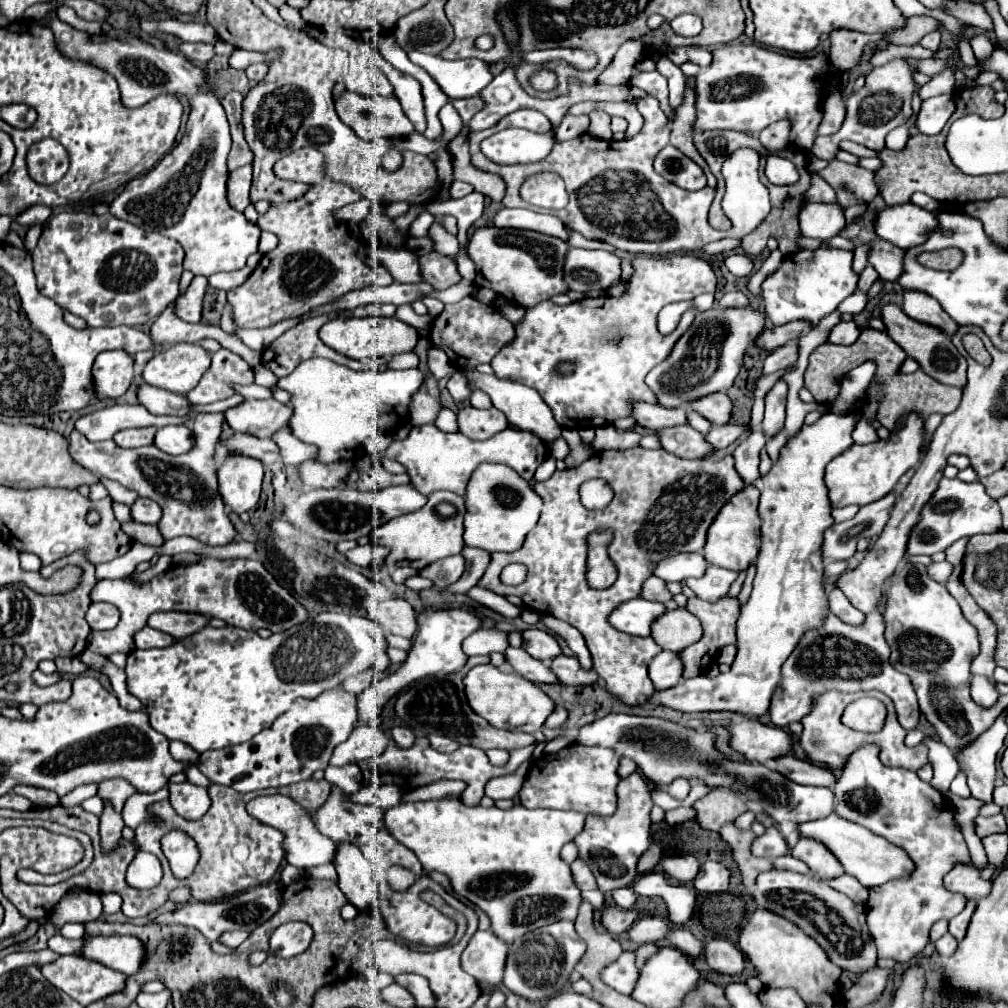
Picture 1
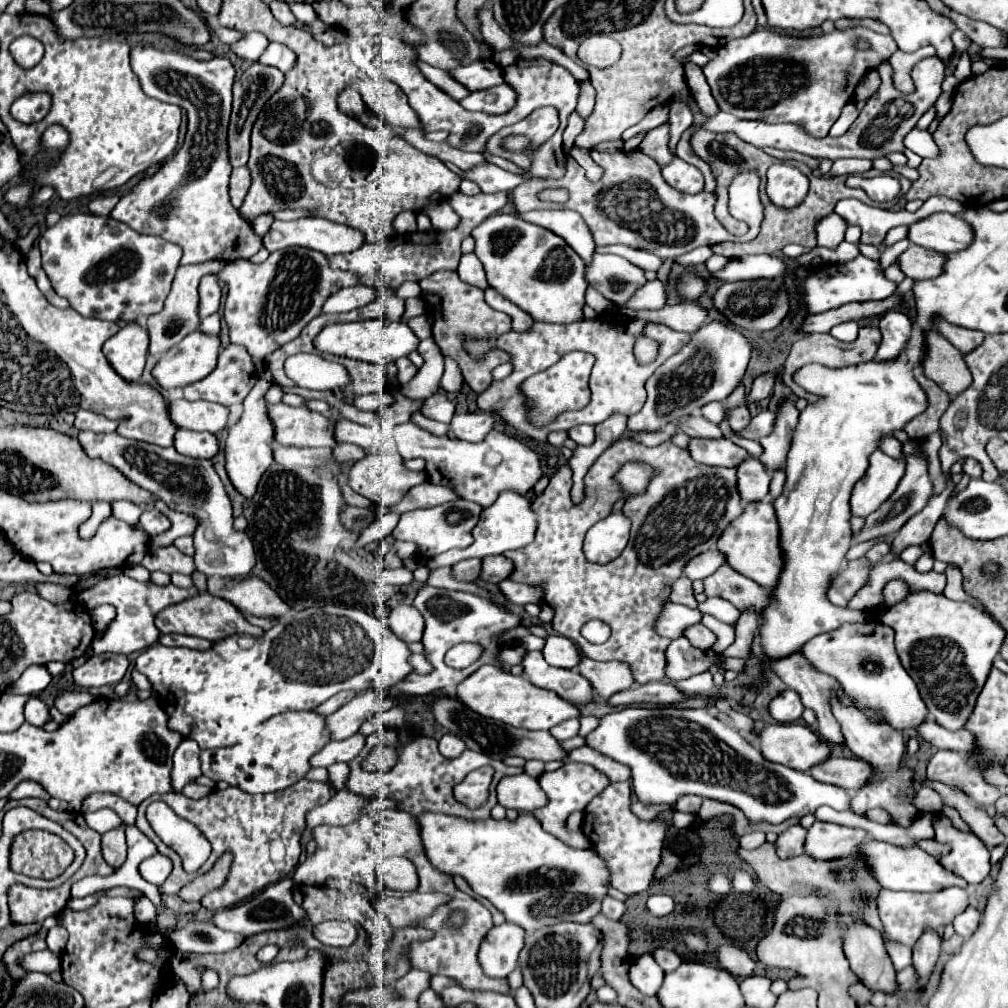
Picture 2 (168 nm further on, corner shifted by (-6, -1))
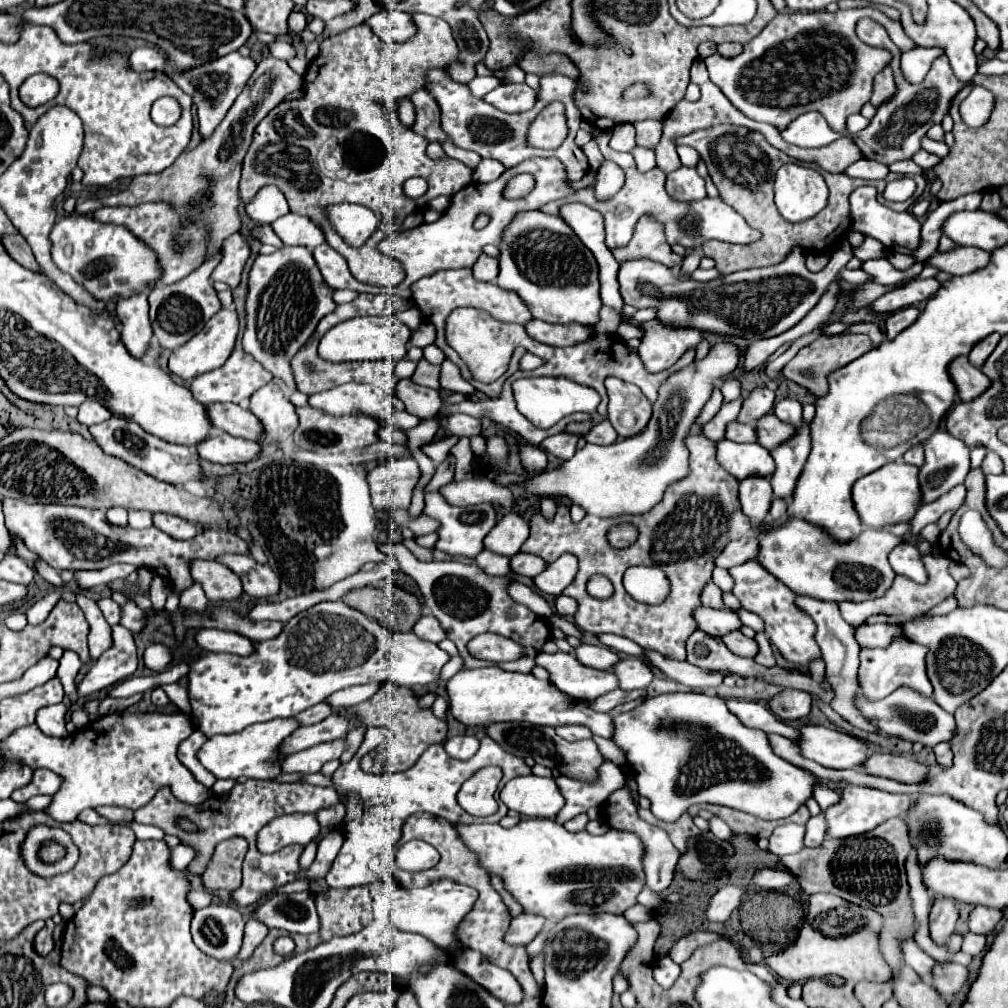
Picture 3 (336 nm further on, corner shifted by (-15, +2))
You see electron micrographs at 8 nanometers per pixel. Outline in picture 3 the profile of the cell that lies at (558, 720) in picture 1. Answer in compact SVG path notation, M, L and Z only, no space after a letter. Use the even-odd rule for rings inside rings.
M567 724L567 726L559 726L555 728L555 732L567 740L567 742L577 742L577 740L585 740L585 738L591 738L591 730L587 726L579 726L579 724Z

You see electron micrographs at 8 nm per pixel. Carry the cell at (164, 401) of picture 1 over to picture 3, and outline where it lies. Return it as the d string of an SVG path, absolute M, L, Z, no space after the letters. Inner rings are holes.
M233 402L213 404L209 406L209 418L217 428L231 436L263 442L263 424L257 420L255 414L243 410L239 404Z

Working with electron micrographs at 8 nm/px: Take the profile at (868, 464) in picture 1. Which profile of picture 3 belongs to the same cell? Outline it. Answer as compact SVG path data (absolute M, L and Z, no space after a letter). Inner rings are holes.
M885 464L883 468L859 478L853 484L851 496L853 496L853 506L865 526L871 528L885 528L893 526L897 522L909 522L917 508L921 506L921 488L919 488L919 468L909 466L909 464Z

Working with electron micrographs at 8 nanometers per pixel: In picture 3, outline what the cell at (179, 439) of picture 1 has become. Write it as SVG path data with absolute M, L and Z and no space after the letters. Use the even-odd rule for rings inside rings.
M215 434L197 446L197 452L203 460L215 464L239 464L249 462L261 456L263 448L259 442L235 438L229 434Z

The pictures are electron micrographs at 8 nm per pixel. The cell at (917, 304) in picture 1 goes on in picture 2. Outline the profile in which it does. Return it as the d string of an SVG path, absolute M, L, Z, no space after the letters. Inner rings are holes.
M934 317L934 327L938 329L940 335L944 335L944 337L946 337L956 349L960 349L964 355L970 353L972 349L976 349L976 347L982 343L982 339L984 339L984 333L982 333L982 331L964 329L964 327L946 323L946 321L940 319L940 317Z

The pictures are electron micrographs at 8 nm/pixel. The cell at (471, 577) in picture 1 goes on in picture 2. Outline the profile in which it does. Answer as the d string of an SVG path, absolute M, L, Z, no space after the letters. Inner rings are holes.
M490 555L482 559L482 573L480 579L486 583L500 583L504 581L512 571L512 561L504 555Z

